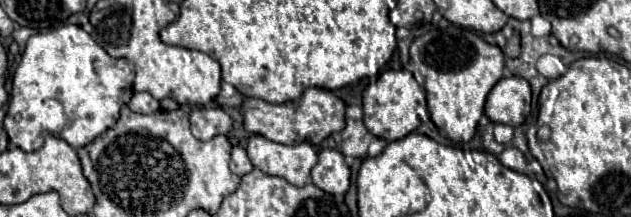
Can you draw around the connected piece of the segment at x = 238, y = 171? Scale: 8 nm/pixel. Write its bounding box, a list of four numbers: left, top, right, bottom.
[231,147,253,175]

